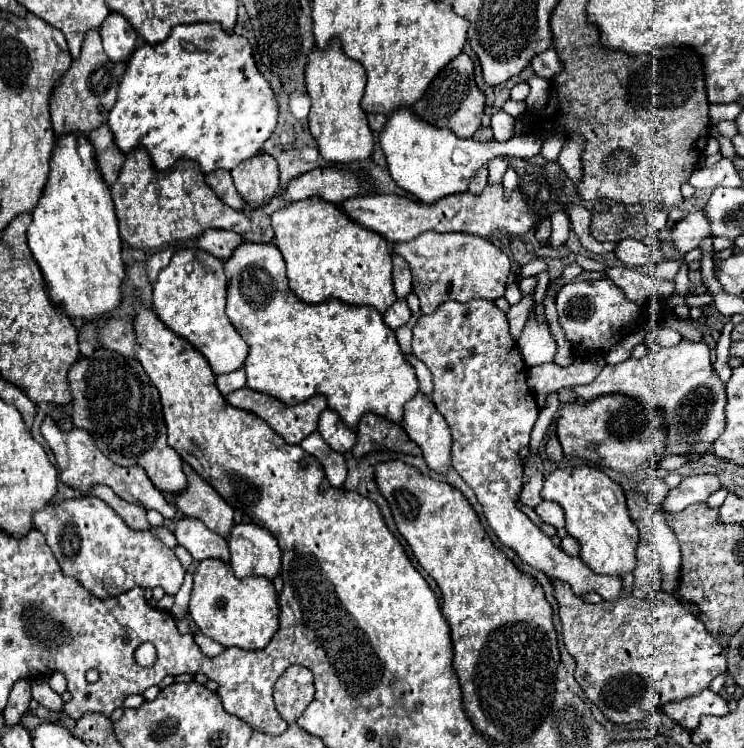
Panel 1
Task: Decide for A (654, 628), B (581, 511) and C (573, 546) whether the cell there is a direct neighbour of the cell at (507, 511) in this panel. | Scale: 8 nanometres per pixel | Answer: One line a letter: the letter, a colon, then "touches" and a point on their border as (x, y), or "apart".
A: touches (569, 585)
B: touches (594, 570)
C: touches (568, 554)

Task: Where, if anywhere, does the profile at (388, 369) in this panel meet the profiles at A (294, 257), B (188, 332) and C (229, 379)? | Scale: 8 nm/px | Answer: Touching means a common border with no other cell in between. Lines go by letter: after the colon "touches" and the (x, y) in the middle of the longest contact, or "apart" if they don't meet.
A: touches (317, 302)
B: touches (227, 315)
C: touches (245, 375)

